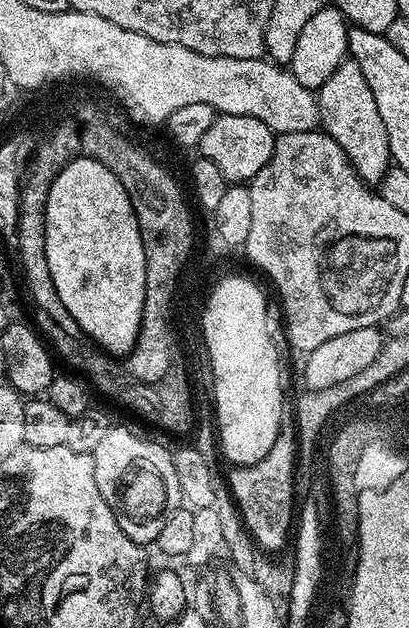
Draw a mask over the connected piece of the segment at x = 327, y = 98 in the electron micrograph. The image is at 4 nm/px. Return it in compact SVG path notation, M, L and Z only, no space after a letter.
M350 57L344 59L333 77L329 77L329 81L319 87L317 98L322 130L333 137L337 145L341 145L364 183L377 185L385 177L388 167L392 166L391 150L381 112L377 110L377 97L373 97L373 89L369 89L361 73L361 65L357 65Z

